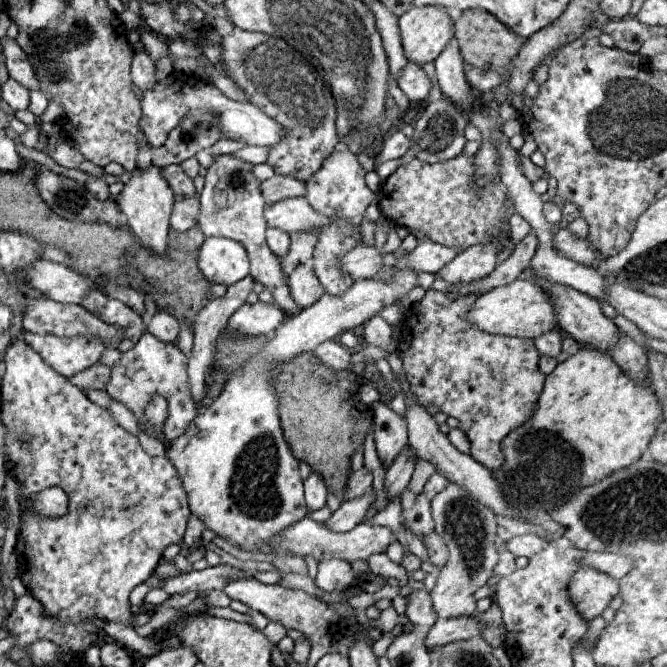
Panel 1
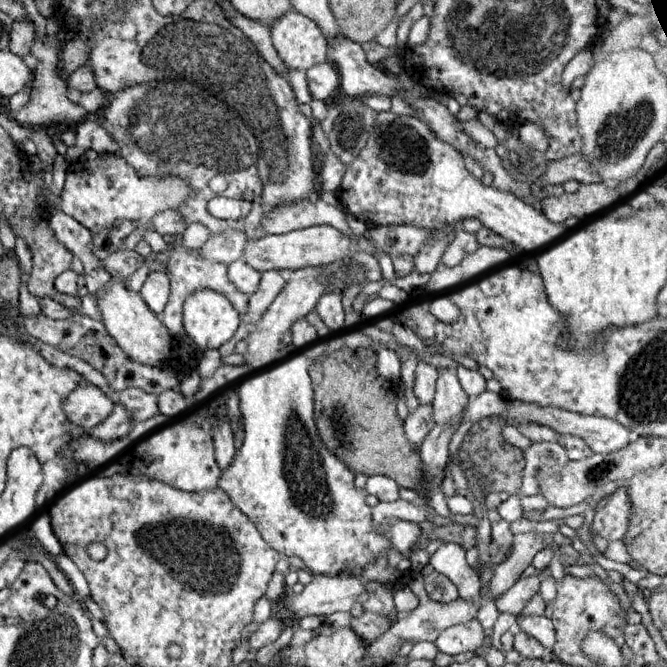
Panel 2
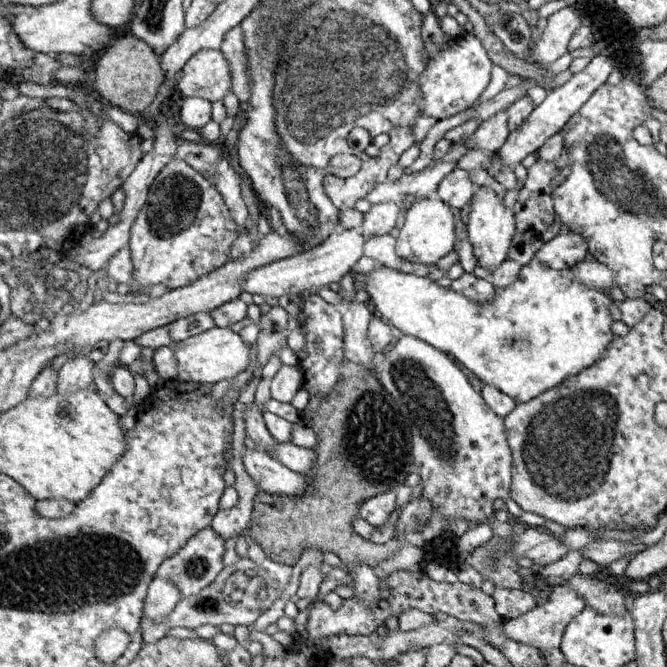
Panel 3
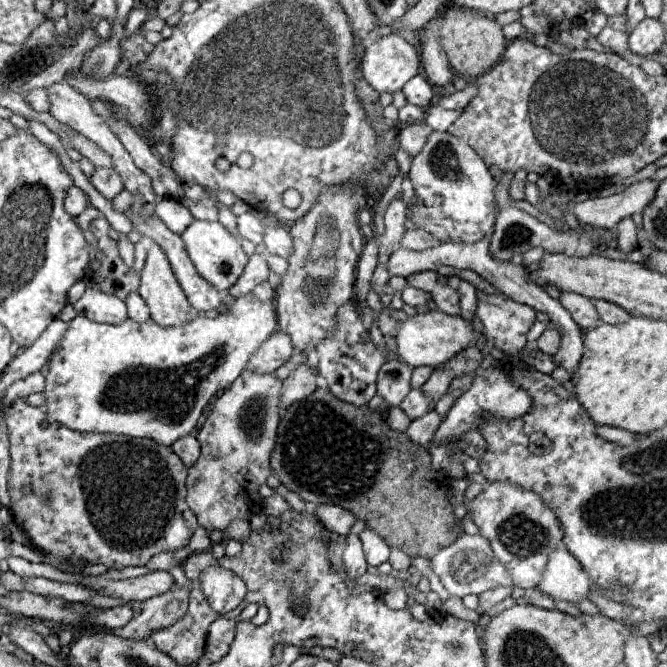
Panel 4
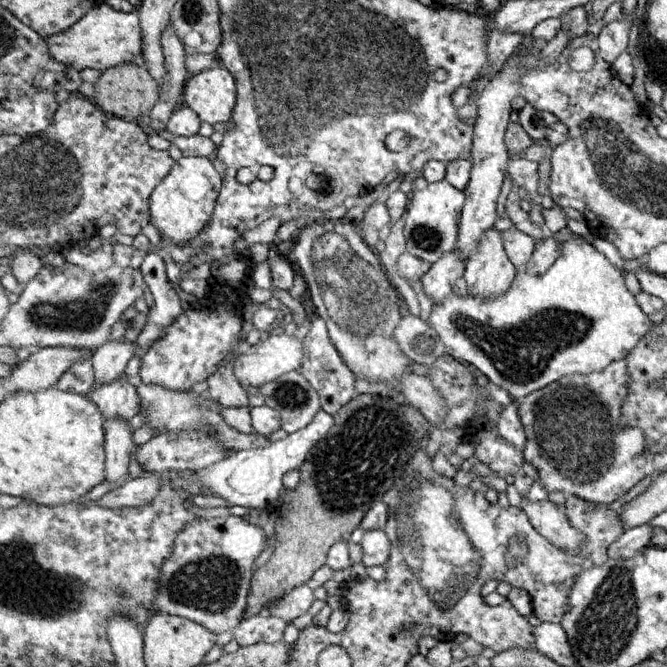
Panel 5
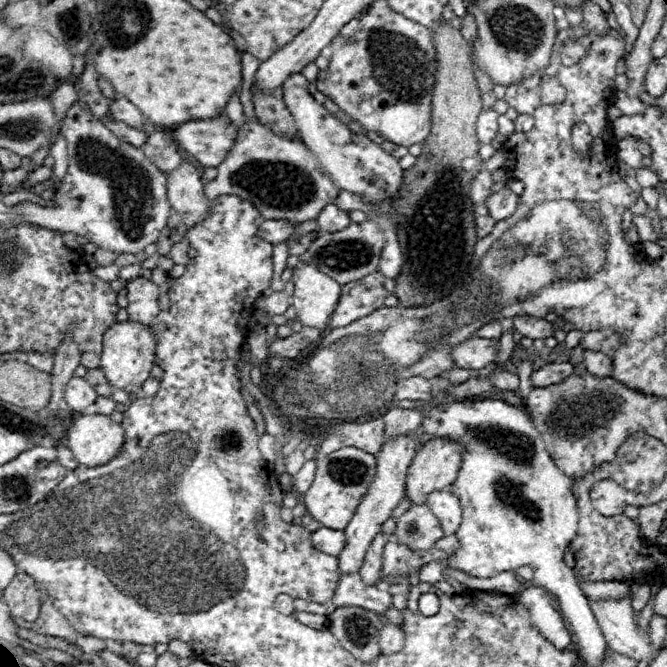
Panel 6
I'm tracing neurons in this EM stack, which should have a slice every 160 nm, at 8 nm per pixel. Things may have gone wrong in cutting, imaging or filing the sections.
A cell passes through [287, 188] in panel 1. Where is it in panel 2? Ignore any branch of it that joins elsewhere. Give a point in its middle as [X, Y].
[227, 247]

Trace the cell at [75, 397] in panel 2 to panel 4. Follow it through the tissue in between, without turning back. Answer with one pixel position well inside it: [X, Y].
[96, 306]

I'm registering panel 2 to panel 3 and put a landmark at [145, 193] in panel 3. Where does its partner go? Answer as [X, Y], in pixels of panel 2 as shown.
[409, 118]

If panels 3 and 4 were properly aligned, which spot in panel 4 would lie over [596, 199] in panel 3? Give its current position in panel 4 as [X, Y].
[47, 259]

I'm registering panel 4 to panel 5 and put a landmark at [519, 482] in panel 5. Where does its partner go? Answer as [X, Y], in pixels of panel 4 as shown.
[195, 527]

